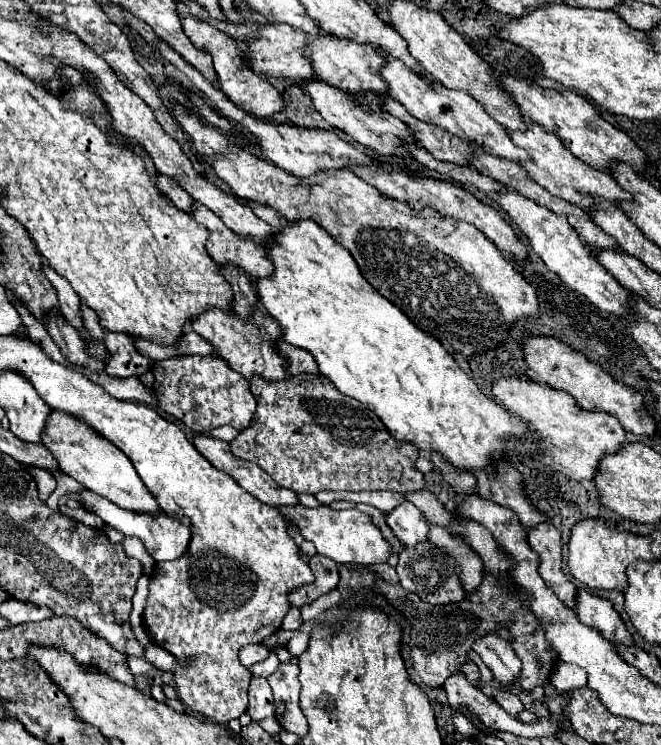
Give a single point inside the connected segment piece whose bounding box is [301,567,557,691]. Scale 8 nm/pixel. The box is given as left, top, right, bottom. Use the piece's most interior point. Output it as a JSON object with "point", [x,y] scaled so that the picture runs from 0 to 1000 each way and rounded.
{"point":[669,852]}

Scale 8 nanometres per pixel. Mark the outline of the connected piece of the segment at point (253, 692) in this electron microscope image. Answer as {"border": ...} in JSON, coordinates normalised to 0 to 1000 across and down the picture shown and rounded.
{"border":[[[383,909],[380,922],[377,922],[377,952],[374,957],[380,960],[383,968],[395,968],[407,960],[416,960],[416,944],[413,944],[413,930],[407,925],[404,911],[398,909]]]}

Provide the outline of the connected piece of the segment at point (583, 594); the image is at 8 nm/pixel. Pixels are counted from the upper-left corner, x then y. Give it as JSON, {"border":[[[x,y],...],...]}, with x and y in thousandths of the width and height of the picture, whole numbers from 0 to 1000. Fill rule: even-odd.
{"border":[[[876,791],[870,823],[873,823],[873,828],[882,839],[903,844],[909,850],[909,855],[918,858],[921,863],[943,866],[943,868],[958,868],[958,855],[946,844],[939,828],[927,817],[924,807]]]}

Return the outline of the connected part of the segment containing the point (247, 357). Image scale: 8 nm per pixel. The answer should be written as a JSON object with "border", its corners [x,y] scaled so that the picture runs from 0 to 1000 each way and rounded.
{"border":[[[319,412],[313,420],[289,431],[289,442],[301,447],[307,455],[313,455],[322,463],[322,477],[334,479],[340,487],[349,490],[352,498],[368,503],[374,511],[386,503],[398,506],[401,511],[428,511],[437,506],[434,501],[434,482],[419,474],[419,458],[425,455],[425,439],[419,431],[395,417],[386,415],[383,426],[377,431],[368,431],[362,423],[343,423],[334,415]]]}

